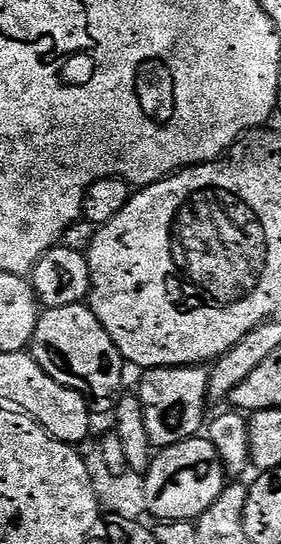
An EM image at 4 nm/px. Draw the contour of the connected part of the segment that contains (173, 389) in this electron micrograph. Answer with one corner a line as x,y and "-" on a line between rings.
188,366
186,368
148,368
139,380
137,395
141,406
145,410
145,430
149,430
149,438
156,449
162,450
180,444
183,440
198,437
204,431
205,419
203,411
209,405
207,395
207,378
209,372
203,366

